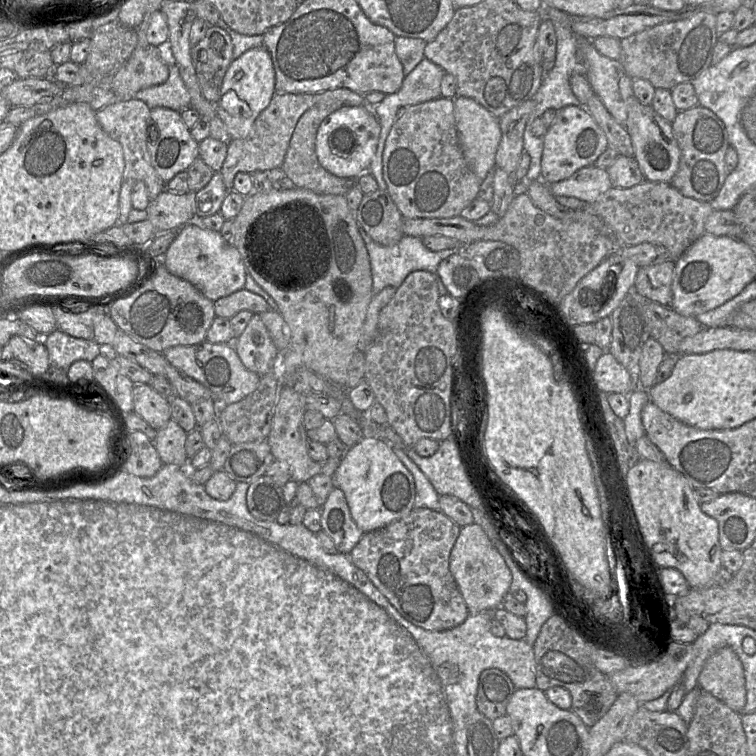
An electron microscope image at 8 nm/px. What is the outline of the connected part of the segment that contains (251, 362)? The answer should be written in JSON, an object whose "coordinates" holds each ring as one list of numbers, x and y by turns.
{"coordinates":[[254,314,243,333,233,342,244,367,258,375,271,372,278,350,260,315]]}

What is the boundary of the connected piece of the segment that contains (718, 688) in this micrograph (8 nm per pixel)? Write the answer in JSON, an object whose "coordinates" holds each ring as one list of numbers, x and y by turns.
{"coordinates":[[729,647,718,649,707,658,698,677,698,686,739,714,746,704,743,665]]}

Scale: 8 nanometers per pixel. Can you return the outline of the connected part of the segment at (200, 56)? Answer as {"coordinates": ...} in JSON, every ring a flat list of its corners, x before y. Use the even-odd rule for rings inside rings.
{"coordinates":[[211,25,205,36,192,45,191,58,204,97,216,105,225,73,234,60,230,35]]}

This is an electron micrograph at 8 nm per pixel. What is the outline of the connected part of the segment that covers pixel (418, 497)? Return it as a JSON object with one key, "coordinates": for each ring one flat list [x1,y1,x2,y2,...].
{"coordinates":[[392,447,396,456,410,471,415,482,415,508,428,508,431,510,440,510,439,497,431,482,420,470,420,468,408,457,405,450]]}

